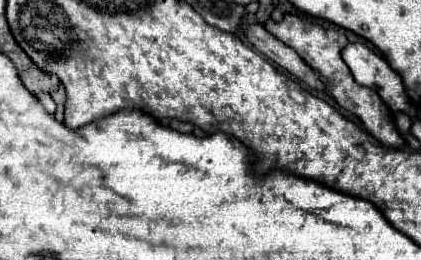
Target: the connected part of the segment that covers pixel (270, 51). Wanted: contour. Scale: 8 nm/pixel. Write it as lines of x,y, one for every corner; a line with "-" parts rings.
251,22
243,26
243,32
247,36
247,40
267,58
271,58
275,64
279,64
281,68
285,68
287,72
291,72
293,76
297,76
299,80
307,82
311,88
323,90
323,82
319,80
319,76
297,56
295,50
291,50
289,46
285,46
283,42
279,42
277,38
273,38
263,24
259,22

